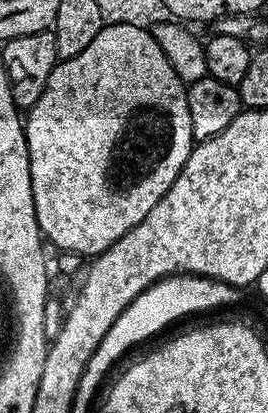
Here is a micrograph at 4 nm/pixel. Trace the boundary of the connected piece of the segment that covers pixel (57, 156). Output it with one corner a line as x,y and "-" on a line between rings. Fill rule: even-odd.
126,23
103,25
96,40
92,40
92,44
88,44
88,48
84,48
84,52
80,52
80,56
72,56
57,63
47,78
42,95
25,115
24,129
30,153
30,179
32,180
32,196
34,197
34,211
38,228
42,231
45,241
47,243
55,242
59,251
70,250
72,253
83,256
102,254
112,244
116,244
116,240
120,240
120,236
124,236
124,232
136,228
136,224
140,224
140,220
144,220
144,216
148,216
148,212
152,212
152,208
156,208
156,204
160,204
160,200
168,192
168,188
172,188
176,176
180,176
191,150
196,145
192,132
192,116
188,116
186,86
178,78
172,64
165,58
160,44
153,38
151,31

